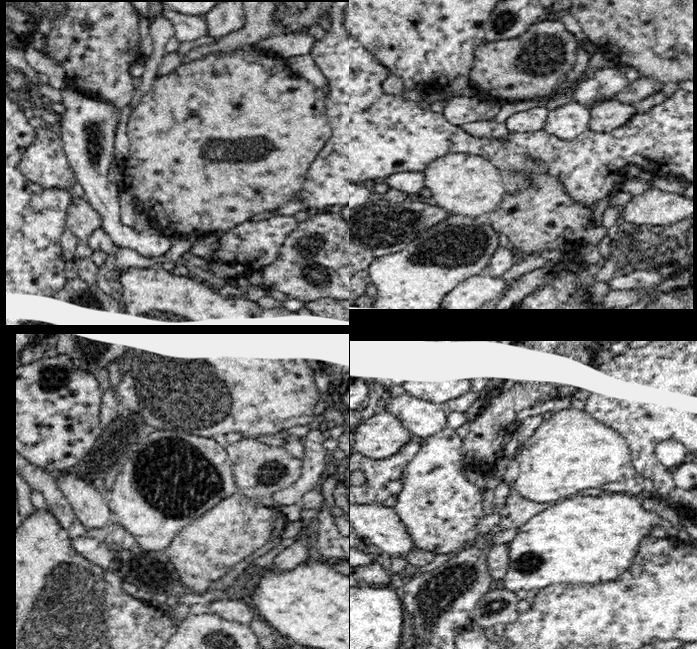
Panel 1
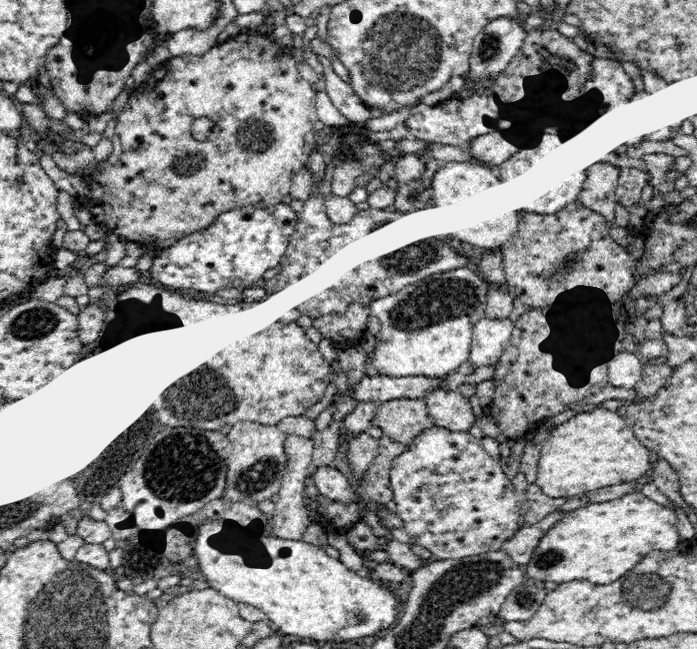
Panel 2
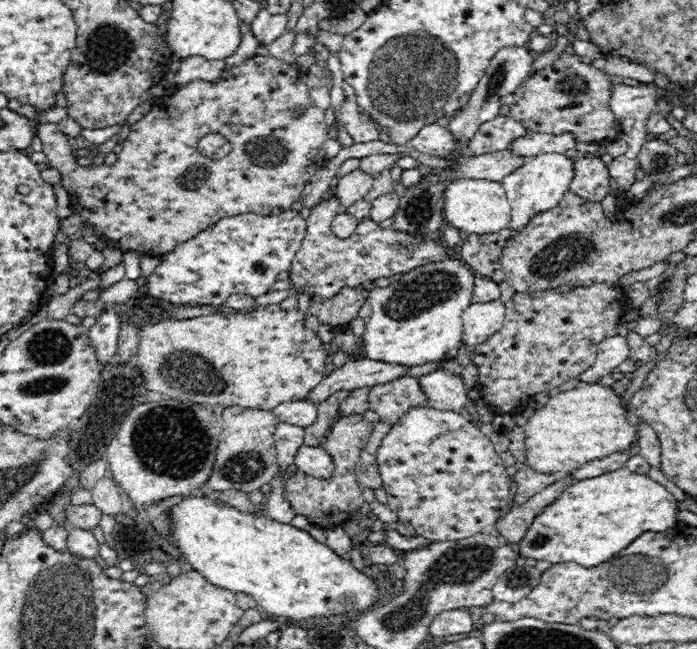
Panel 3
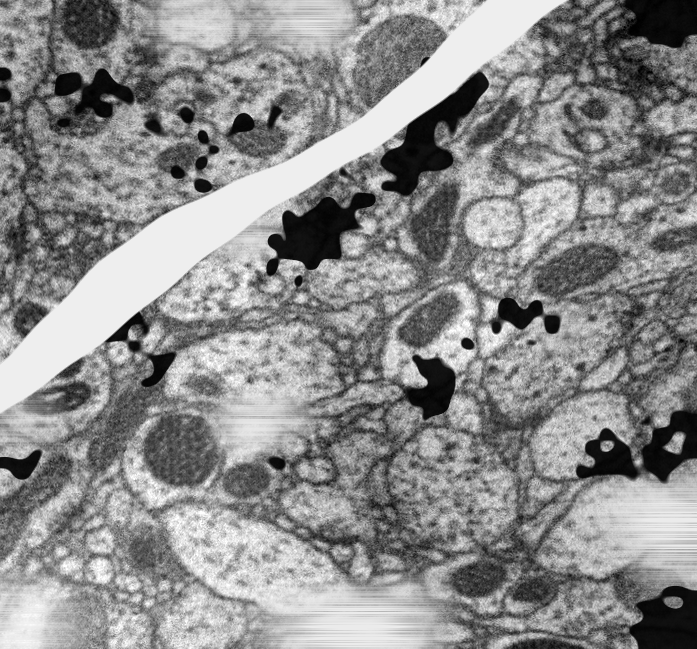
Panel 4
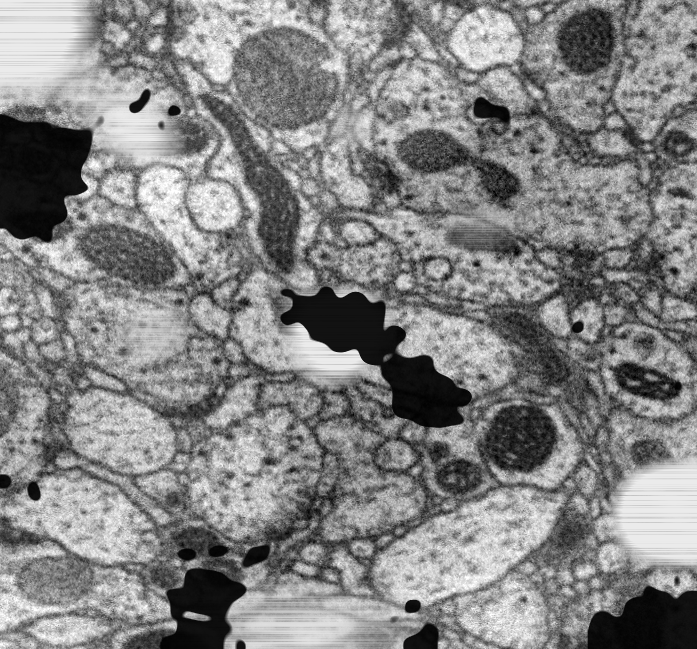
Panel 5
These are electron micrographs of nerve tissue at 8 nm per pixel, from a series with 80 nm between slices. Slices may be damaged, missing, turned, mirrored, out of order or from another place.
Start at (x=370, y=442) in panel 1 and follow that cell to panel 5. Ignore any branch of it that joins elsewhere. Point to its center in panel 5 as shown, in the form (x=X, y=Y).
(x=303, y=400)

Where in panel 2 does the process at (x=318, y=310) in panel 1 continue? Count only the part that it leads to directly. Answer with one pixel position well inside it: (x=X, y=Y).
(x=345, y=331)

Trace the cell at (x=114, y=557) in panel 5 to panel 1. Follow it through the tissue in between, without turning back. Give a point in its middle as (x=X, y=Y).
(x=595, y=539)

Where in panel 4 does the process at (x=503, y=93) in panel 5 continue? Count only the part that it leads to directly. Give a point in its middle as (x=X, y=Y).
(x=185, y=59)

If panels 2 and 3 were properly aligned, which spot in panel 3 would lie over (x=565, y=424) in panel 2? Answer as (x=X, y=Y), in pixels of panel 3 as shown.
(x=551, y=398)

